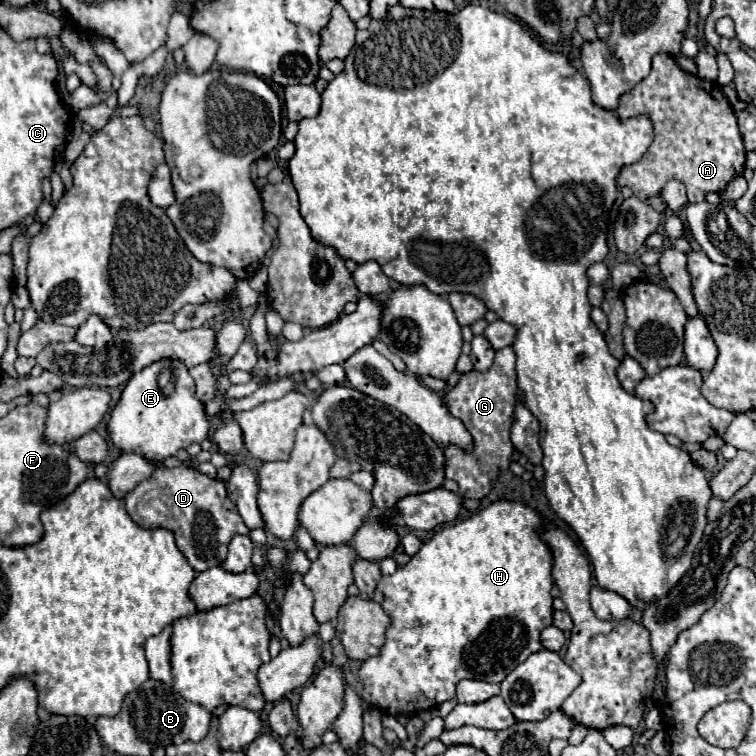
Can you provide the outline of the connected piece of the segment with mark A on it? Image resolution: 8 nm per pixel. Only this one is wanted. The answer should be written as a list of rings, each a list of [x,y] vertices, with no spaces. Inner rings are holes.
[[[670,53],[654,57],[650,75],[620,99],[616,113],[622,121],[644,115],[654,127],[654,141],[648,151],[640,161],[624,165],[616,179],[618,187],[630,187],[642,201],[658,195],[666,181],[680,179],[688,189],[688,201],[698,203],[708,191],[722,191],[730,179],[744,171],[746,151],[738,121],[720,85],[682,71]]]

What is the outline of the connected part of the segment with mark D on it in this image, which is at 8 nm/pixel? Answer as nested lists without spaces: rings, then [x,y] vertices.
[[[158,467],[152,477],[142,481],[124,499],[130,519],[144,529],[168,529],[176,537],[176,545],[196,571],[222,565],[228,543],[234,535],[248,535],[248,527],[238,513],[224,507],[224,481],[202,475],[194,467]]]

